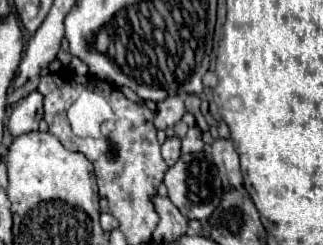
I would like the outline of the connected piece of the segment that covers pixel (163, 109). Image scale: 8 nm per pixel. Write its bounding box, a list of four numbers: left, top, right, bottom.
[154,96,186,130]

